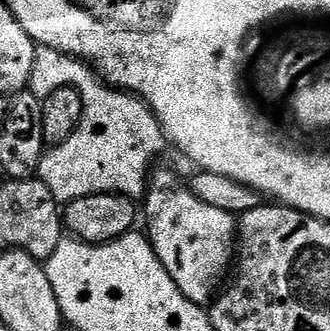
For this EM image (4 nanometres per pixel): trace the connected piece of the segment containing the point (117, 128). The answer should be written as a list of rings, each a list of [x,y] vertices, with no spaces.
[[[37,48],[27,88],[37,99],[43,99],[62,87],[78,91],[82,101],[80,122],[67,139],[51,146],[40,158],[39,180],[46,183],[57,199],[95,193],[120,193],[133,199],[143,198],[150,166],[166,146],[156,116],[140,98],[104,84],[79,57],[67,57],[57,49]]]

